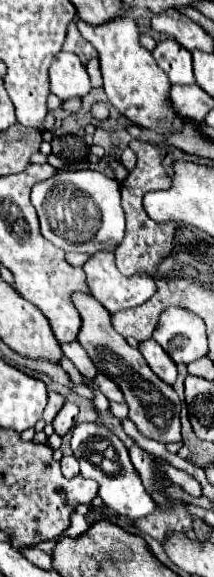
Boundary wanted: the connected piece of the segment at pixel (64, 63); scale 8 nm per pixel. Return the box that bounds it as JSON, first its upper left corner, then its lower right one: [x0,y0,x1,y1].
[50,50,90,98]

